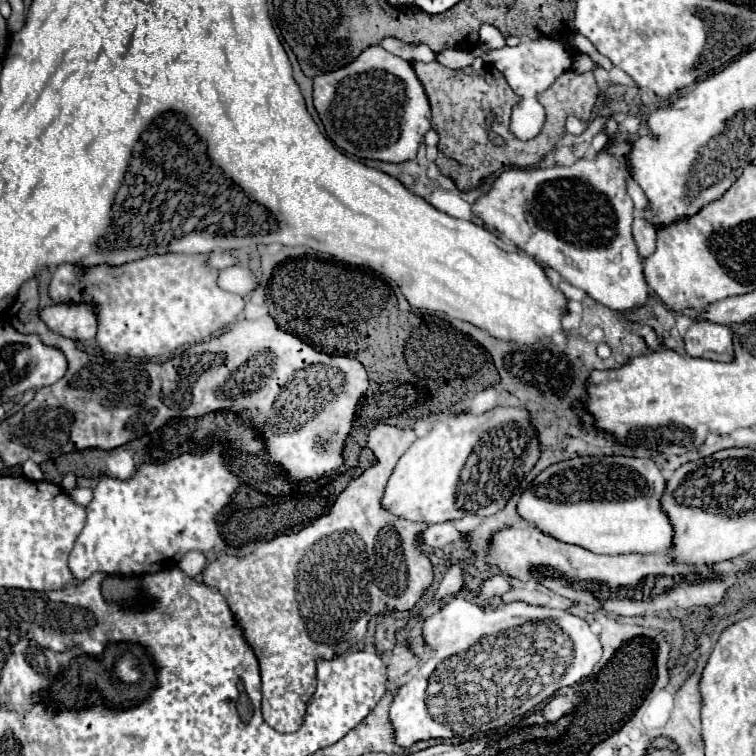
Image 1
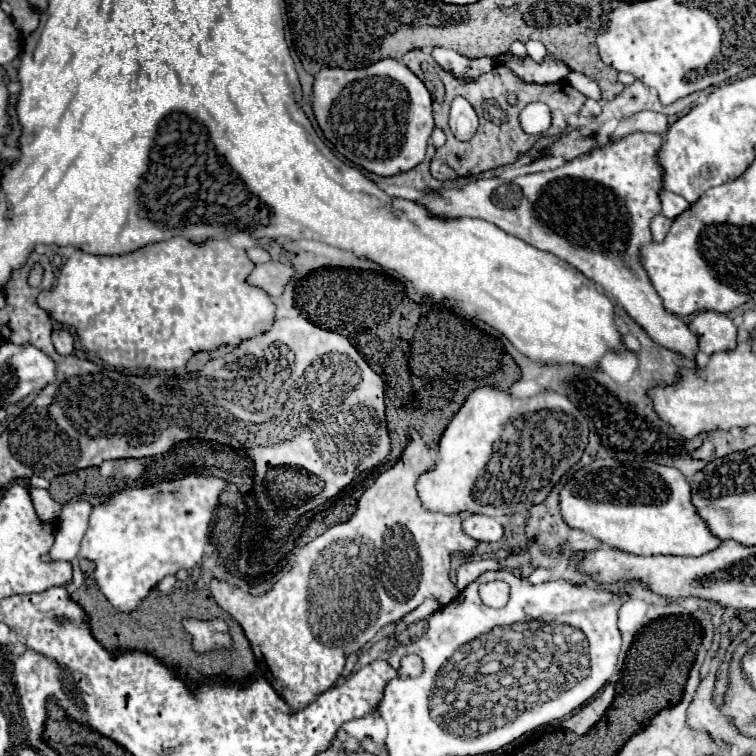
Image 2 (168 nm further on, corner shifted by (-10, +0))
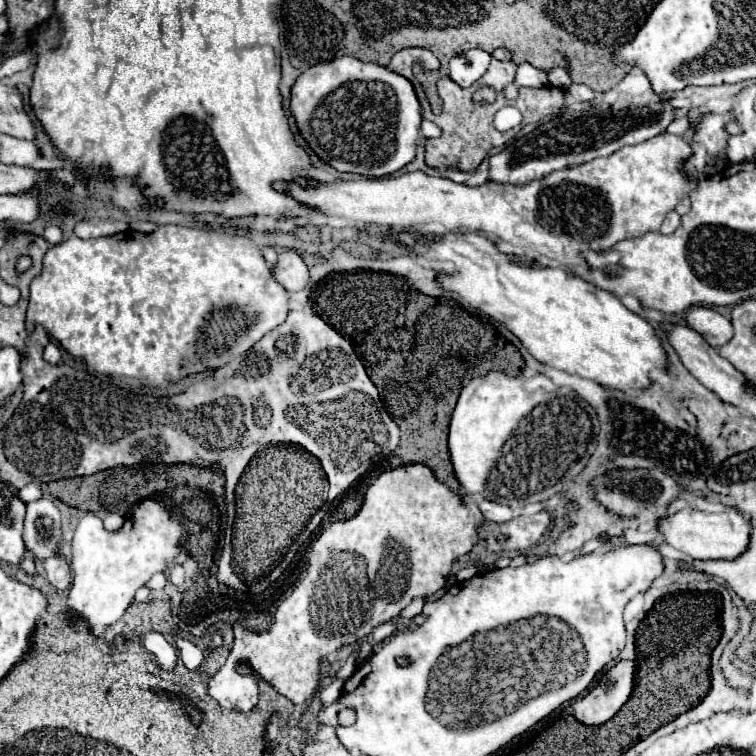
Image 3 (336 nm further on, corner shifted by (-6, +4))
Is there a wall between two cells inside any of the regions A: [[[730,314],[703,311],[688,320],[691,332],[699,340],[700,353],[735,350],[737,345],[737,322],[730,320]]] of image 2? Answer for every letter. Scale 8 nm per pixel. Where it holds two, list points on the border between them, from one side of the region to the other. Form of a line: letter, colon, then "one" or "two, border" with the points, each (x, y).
A: one

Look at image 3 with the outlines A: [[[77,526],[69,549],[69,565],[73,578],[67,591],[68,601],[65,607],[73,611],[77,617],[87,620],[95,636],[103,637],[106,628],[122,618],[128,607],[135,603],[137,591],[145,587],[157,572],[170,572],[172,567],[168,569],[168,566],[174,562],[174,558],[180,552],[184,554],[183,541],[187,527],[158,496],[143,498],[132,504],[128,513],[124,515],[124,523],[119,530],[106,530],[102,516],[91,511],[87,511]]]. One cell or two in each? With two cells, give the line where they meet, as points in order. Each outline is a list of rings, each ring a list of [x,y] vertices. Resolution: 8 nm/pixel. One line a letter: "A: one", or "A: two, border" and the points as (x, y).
A: one

